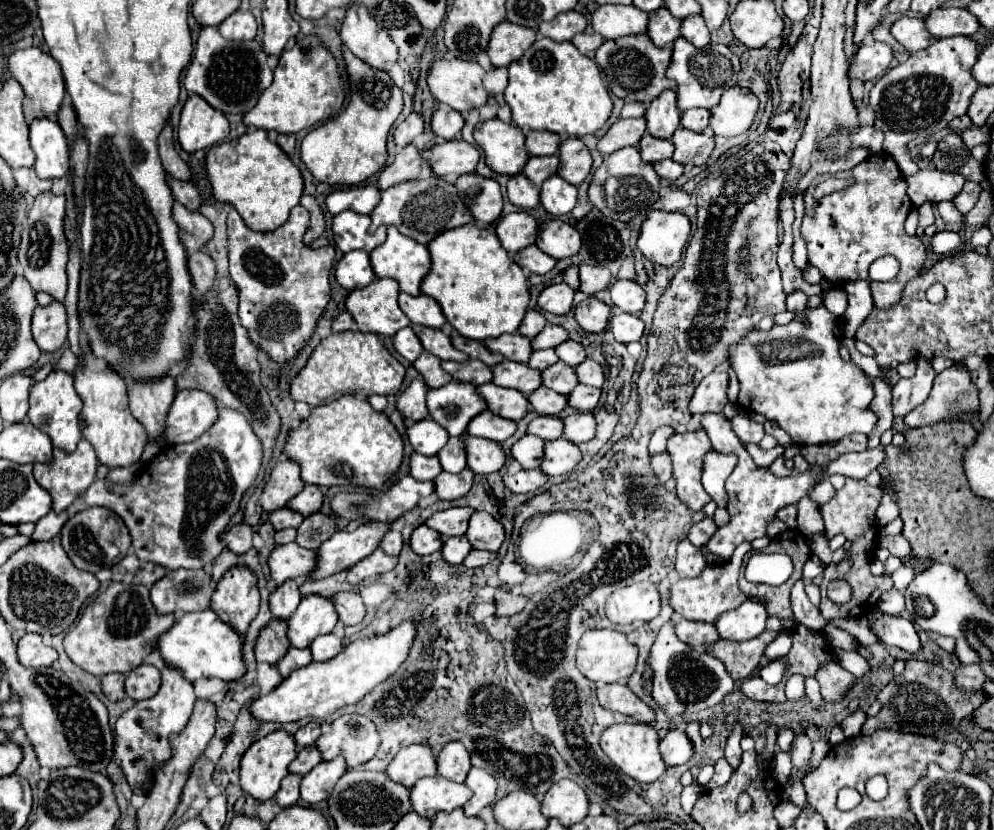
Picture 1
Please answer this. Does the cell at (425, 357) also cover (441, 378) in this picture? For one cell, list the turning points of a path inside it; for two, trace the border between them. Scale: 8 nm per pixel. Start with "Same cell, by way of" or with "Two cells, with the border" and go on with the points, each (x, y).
Same cell, by way of (434, 366)

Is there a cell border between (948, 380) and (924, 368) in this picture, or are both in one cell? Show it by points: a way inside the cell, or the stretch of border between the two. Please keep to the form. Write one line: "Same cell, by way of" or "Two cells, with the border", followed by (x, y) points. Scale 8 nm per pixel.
Two cells, with the border (904, 417), (908, 415), (908, 412), (911, 412), (916, 406), (923, 404), (928, 399), (937, 375)

